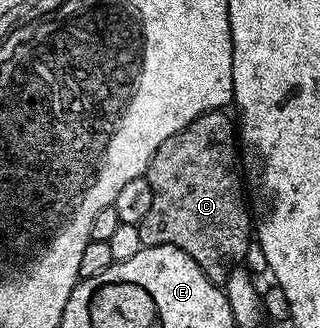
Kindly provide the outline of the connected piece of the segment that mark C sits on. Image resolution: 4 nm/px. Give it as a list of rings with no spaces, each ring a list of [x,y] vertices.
[[[226,111],[206,112],[205,115],[199,116],[191,125],[169,138],[155,152],[155,157],[151,159],[151,167],[147,169],[145,177],[152,187],[152,202],[150,203],[149,212],[145,214],[139,226],[141,234],[141,242],[144,248],[152,248],[153,246],[177,246],[177,250],[185,250],[185,254],[189,254],[189,258],[193,258],[193,262],[197,262],[197,266],[201,266],[201,270],[214,284],[220,286],[226,285],[229,274],[234,268],[240,267],[244,263],[243,259],[247,256],[247,251],[253,248],[253,213],[249,207],[248,197],[245,195],[245,180],[241,175],[241,152],[237,147],[237,124],[234,119],[227,117]]]

